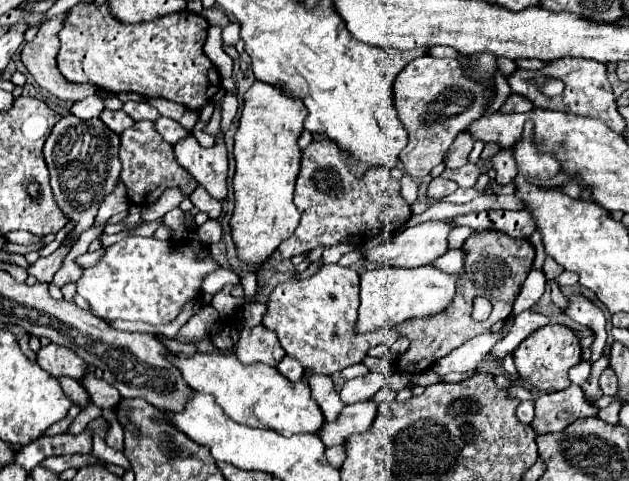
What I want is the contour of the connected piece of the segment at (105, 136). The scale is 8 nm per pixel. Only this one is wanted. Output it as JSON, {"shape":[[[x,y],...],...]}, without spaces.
{"shape":[[[67,115],[53,127],[43,147],[43,153],[45,153],[45,161],[51,173],[51,187],[55,193],[55,201],[75,227],[67,235],[67,241],[61,243],[61,247],[53,255],[39,259],[31,267],[27,267],[27,273],[37,277],[37,281],[49,283],[53,279],[53,275],[61,267],[61,261],[67,257],[67,253],[75,245],[77,237],[93,225],[97,209],[103,203],[103,199],[109,193],[113,193],[113,189],[117,187],[119,177],[121,177],[121,163],[119,163],[117,151],[119,151],[119,135],[113,133],[101,119],[81,121],[75,115]]]}

